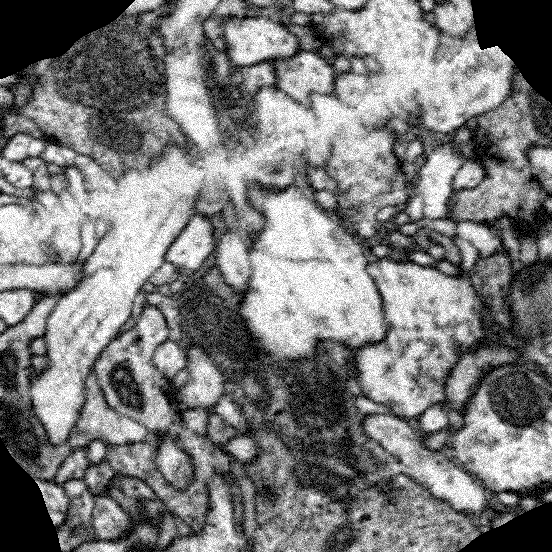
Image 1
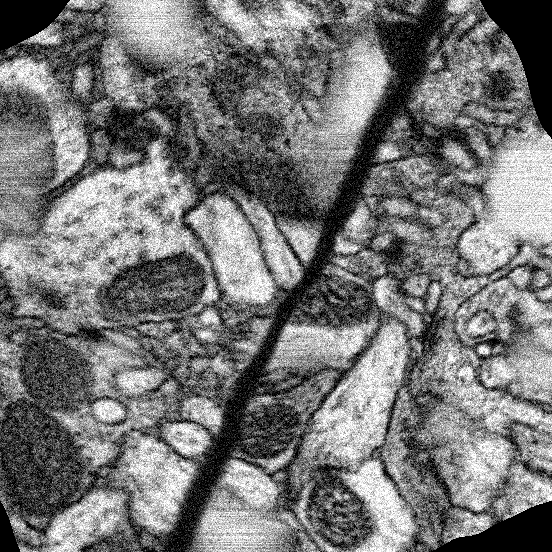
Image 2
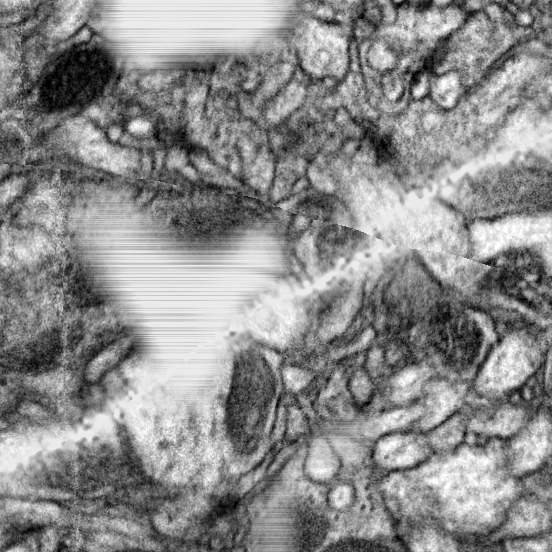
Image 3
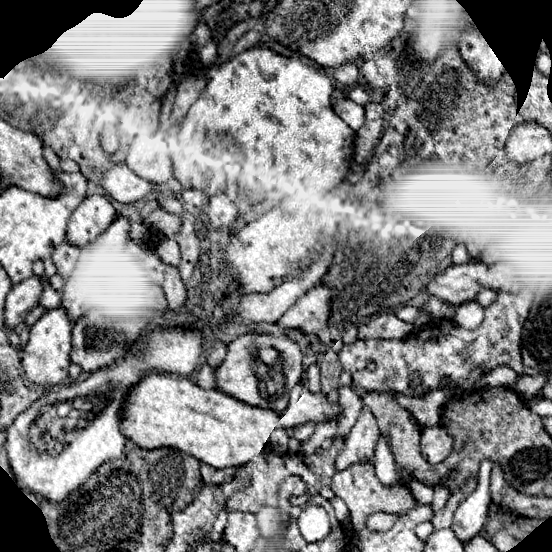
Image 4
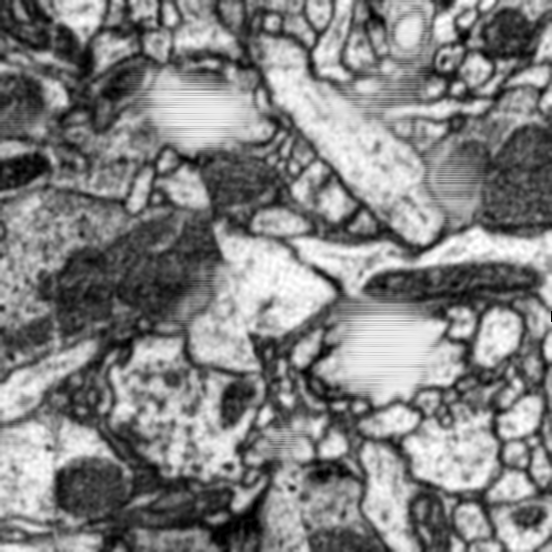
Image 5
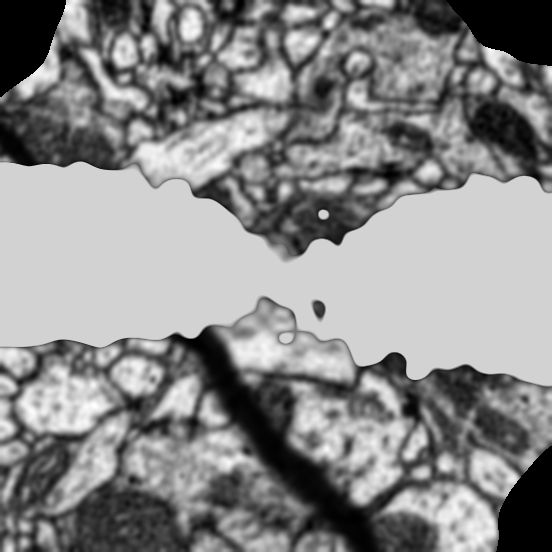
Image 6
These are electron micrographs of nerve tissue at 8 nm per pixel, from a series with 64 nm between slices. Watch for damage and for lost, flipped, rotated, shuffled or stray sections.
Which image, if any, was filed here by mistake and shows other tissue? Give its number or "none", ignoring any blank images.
none

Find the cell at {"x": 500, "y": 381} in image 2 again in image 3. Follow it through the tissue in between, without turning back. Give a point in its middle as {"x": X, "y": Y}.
{"x": 445, "y": 89}

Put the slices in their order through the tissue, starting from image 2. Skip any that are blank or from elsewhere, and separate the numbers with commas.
2, 3, 4, 6, 5, 1

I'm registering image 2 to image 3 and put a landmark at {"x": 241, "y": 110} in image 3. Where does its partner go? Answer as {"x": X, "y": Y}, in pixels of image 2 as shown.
{"x": 389, "y": 200}

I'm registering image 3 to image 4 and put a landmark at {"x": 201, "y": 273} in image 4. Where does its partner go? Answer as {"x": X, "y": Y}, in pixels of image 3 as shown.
{"x": 346, "y": 350}

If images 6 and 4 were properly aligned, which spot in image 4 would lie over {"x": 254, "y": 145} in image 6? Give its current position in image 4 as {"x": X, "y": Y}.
{"x": 336, "y": 392}

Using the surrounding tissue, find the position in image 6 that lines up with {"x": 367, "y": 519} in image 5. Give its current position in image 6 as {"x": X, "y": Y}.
{"x": 113, "y": 476}

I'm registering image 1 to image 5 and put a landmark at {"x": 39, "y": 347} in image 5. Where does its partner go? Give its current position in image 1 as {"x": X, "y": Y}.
{"x": 402, "y": 484}

